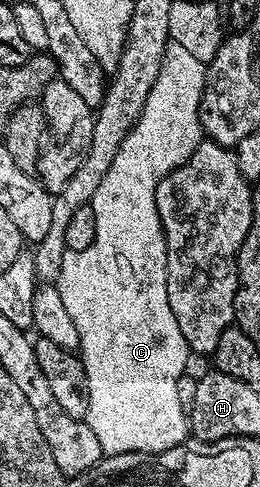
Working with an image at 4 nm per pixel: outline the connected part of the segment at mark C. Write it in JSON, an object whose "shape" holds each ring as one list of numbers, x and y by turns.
{"shape":[[168,42,163,60,161,61,161,71,157,73,157,79,153,81,153,89,149,89,149,97,145,97,145,105,133,125,133,129,121,141,121,149,117,149,117,157,113,157,113,165,109,165,109,173,101,177,101,185,97,185,97,193,93,193,89,206,93,209,93,217,97,217,97,233,93,245,89,249,80,251,67,251,61,261,61,269,57,286,61,293,61,301,65,301,65,309,69,312,69,317,73,317,73,325,77,325,77,337,79,338,78,356,83,361,85,377,89,385,89,409,87,410,86,423,89,429,97,436,97,441,101,441,101,449,104,455,116,455,117,453,161,453,165,449,173,449,178,443,185,443,189,438,189,415,181,405,177,397,177,381,188,370,187,355,189,348,182,336,177,317,173,315,169,307,169,289,167,288,167,238,163,235,161,221,157,213,157,201,155,200,155,190,160,179,176,171,182,163,186,163,197,149,199,143,204,142,205,136,199,120,199,106,201,105,202,93,207,86,208,64,174,42]]}

